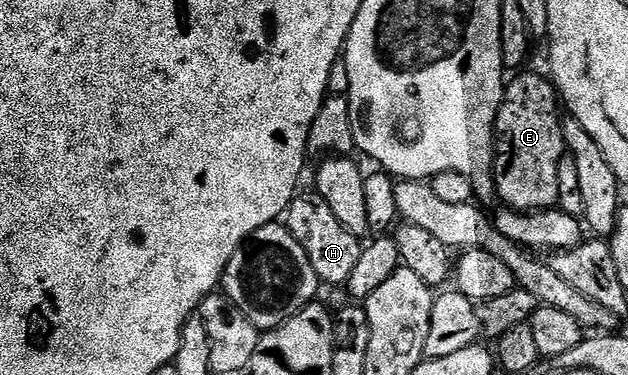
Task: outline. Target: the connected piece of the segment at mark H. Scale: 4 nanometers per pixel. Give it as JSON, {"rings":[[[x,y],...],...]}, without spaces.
{"rings":[[[317,192],[297,193],[296,197],[292,199],[292,203],[288,205],[286,225],[294,236],[294,240],[298,240],[298,244],[302,244],[302,252],[306,252],[306,256],[310,259],[310,264],[320,277],[321,283],[325,287],[343,287],[348,281],[350,272],[354,272],[354,267],[358,265],[362,242],[338,220],[322,195]]]}

